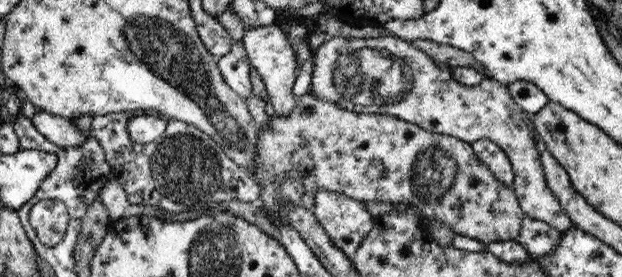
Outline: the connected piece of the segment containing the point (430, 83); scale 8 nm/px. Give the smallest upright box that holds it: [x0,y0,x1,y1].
[310,35,573,232]

